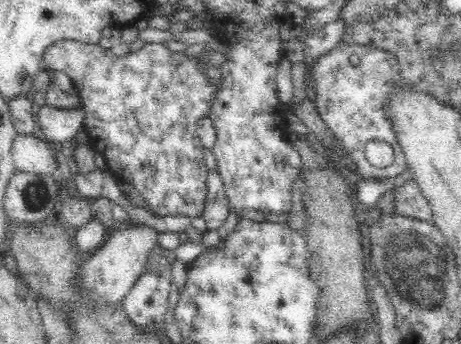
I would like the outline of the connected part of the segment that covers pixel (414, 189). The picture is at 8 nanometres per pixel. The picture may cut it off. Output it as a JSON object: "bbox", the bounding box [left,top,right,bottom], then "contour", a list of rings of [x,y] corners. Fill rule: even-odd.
{"bbox":[393,180,434,222],"contour":[[[414,180],[407,182],[399,181],[394,187],[393,193],[395,193],[395,214],[432,222],[434,219],[432,207],[422,195]]]}

